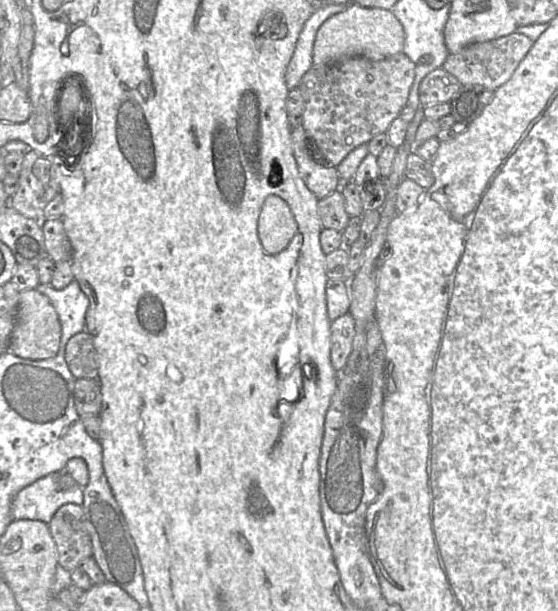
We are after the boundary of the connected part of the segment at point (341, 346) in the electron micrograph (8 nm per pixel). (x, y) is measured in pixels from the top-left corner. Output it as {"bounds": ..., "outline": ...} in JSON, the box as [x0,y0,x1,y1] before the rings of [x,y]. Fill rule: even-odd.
{"bounds":[330,313,356,372],"outline":[[[350,313],[331,322],[330,360],[337,372],[346,368],[356,331],[356,322]]]}

